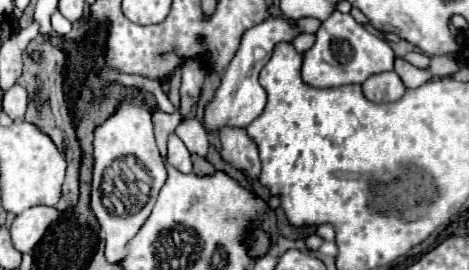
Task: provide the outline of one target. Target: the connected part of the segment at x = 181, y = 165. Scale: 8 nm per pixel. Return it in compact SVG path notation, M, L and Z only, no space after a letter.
M174 133L168 139L168 163L182 173L192 173L192 159L186 145Z

